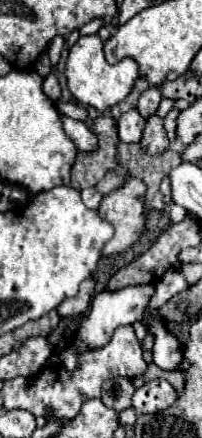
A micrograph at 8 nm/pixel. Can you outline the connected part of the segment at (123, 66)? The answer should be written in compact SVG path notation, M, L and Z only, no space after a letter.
M87 35L87 37L79 37L79 41L69 49L65 75L67 75L69 91L77 99L77 103L95 107L97 111L109 111L111 107L121 103L131 93L135 81L139 79L139 65L131 57L127 57L115 65L107 63L105 55L103 55L101 37Z

